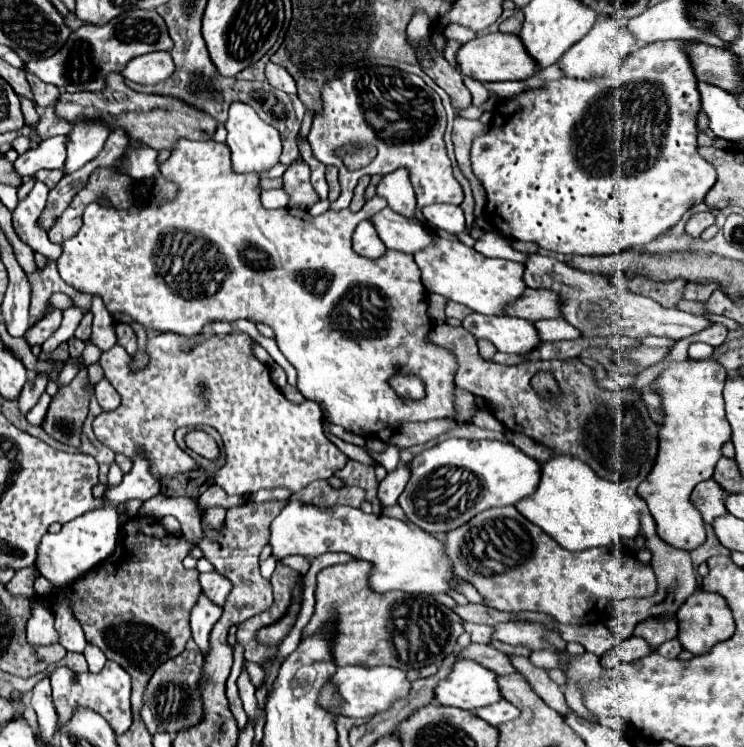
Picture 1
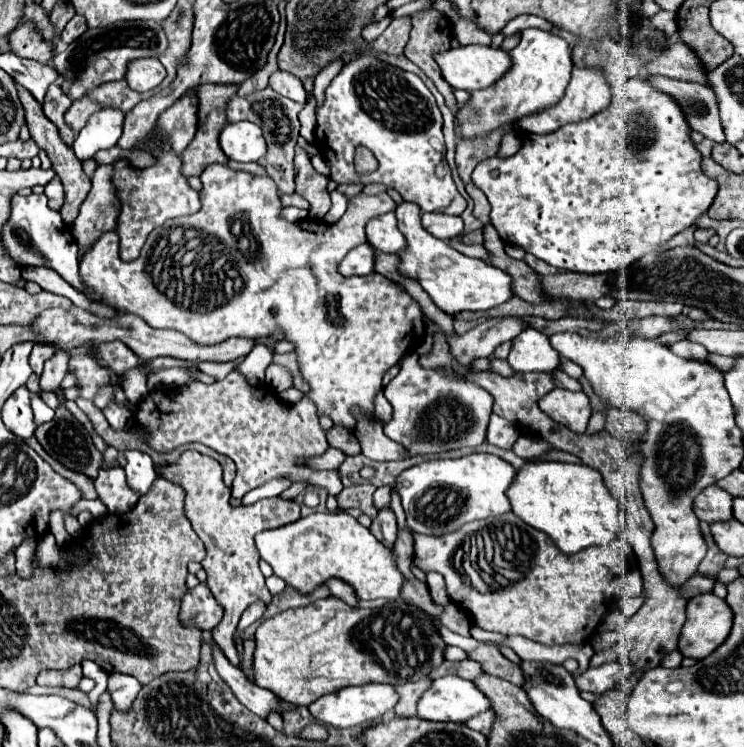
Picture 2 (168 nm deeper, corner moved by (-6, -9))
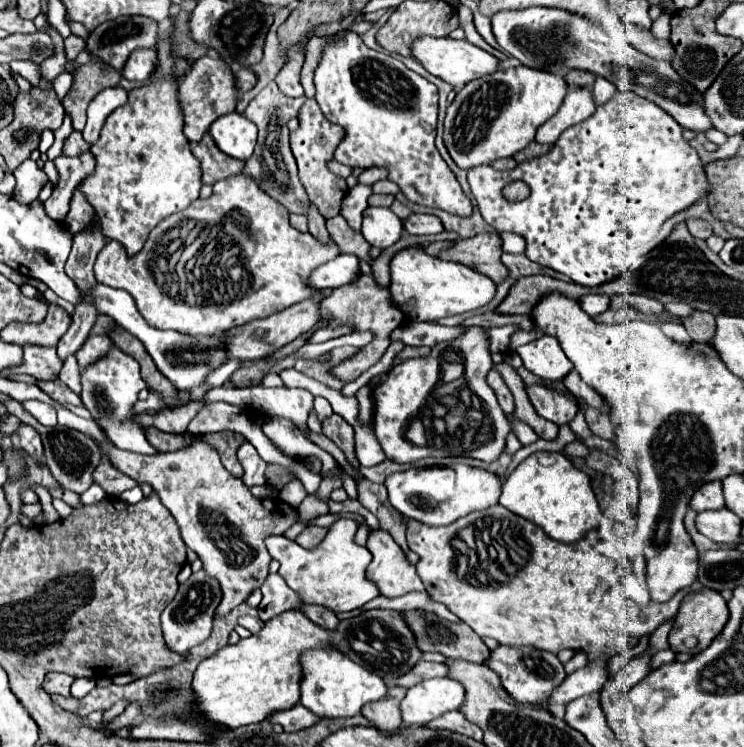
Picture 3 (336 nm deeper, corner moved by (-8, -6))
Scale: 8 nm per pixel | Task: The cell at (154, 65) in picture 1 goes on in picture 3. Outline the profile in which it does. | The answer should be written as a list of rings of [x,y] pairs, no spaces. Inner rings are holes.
[[[136,48],[126,60],[122,76],[128,80],[146,82],[154,70],[156,70],[156,52],[150,48]]]

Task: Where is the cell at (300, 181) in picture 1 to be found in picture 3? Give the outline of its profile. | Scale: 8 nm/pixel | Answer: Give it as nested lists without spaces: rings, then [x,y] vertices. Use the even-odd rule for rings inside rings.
[[[314,98],[306,100],[298,112],[298,130],[290,132],[290,148],[292,148],[292,154],[298,164],[300,180],[304,184],[312,204],[318,208],[318,212],[324,218],[334,218],[340,212],[340,202],[342,202],[344,194],[348,192],[346,180],[328,170],[328,160],[334,158],[334,152],[342,138],[344,138],[344,130],[324,118],[316,100]]]

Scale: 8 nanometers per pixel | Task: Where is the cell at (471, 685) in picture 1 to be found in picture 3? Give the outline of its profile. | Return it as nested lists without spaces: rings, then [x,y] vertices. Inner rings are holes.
[[[430,678],[412,688],[408,688],[406,696],[400,702],[402,720],[410,726],[418,726],[430,722],[432,718],[458,710],[464,702],[464,688],[450,678]]]

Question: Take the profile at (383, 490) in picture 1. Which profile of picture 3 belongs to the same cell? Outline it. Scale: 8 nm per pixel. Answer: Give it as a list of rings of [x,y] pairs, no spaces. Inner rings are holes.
[[[376,530],[368,536],[368,546],[372,562],[366,570],[368,580],[372,580],[380,594],[386,598],[396,598],[414,590],[424,590],[414,566],[406,560],[402,548],[392,540],[386,530]]]

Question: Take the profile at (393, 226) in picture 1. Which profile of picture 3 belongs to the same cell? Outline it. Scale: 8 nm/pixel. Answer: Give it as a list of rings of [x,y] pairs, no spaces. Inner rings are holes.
[[[366,208],[362,222],[362,236],[370,246],[388,248],[402,236],[402,220],[390,208]]]

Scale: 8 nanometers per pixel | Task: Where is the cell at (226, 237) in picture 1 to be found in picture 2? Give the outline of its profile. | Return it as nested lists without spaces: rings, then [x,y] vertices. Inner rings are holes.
[[[212,163],[208,165],[202,175],[200,175],[200,181],[202,181],[202,189],[200,189],[200,197],[202,197],[202,209],[194,215],[186,215],[186,217],[178,217],[178,219],[170,219],[166,221],[164,225],[160,225],[158,229],[154,229],[150,235],[148,235],[148,241],[144,243],[142,251],[140,251],[140,257],[134,259],[134,261],[122,261],[120,259],[120,253],[118,253],[118,233],[116,231],[106,231],[102,233],[88,249],[86,253],[82,255],[82,261],[80,261],[80,277],[82,277],[82,283],[86,287],[88,293],[94,293],[96,297],[100,297],[100,301],[108,303],[110,307],[116,307],[124,313],[132,313],[132,315],[138,315],[142,317],[150,327],[158,327],[158,329],[174,329],[174,331],[180,331],[184,333],[186,337],[190,337],[194,343],[198,345],[216,345],[218,341],[226,341],[228,337],[246,337],[246,339],[268,339],[272,337],[274,333],[282,333],[284,335],[284,341],[292,343],[294,345],[294,353],[296,353],[296,361],[298,361],[298,367],[300,367],[300,373],[302,377],[308,381],[310,385],[310,391],[306,393],[308,399],[314,401],[316,409],[318,409],[318,415],[326,415],[334,421],[336,427],[344,427],[348,431],[354,431],[356,429],[356,423],[358,423],[358,415],[354,413],[354,409],[360,411],[360,417],[366,417],[366,419],[374,419],[374,399],[376,395],[382,391],[382,377],[384,373],[396,365],[408,351],[412,351],[418,341],[424,337],[426,333],[426,323],[424,323],[424,315],[418,307],[418,303],[400,287],[396,285],[394,281],[390,281],[388,277],[380,275],[380,273],[370,273],[370,275],[352,275],[352,277],[344,277],[340,271],[338,271],[338,265],[340,261],[346,257],[346,253],[350,249],[354,249],[356,245],[360,243],[366,243],[366,223],[374,217],[380,217],[384,213],[390,213],[396,209],[396,203],[390,199],[388,193],[380,193],[380,195],[364,195],[360,193],[358,197],[350,199],[348,201],[348,211],[342,215],[342,219],[338,223],[324,223],[324,221],[318,221],[318,219],[304,219],[304,221],[296,221],[296,223],[290,223],[290,221],[284,221],[278,217],[280,209],[282,209],[282,203],[278,199],[276,193],[270,195],[270,189],[276,189],[276,183],[270,179],[270,177],[256,177],[256,175],[250,175],[250,173],[244,173],[244,171],[234,171],[230,169],[228,165],[220,165],[220,163]]]

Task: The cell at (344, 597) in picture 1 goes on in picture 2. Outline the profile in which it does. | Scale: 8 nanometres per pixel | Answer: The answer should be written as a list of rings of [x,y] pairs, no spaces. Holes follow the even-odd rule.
[[[330,595],[326,599],[318,599],[308,607],[288,609],[268,621],[262,621],[262,625],[256,631],[254,683],[264,689],[270,689],[274,695],[294,705],[310,705],[324,693],[332,693],[348,685],[366,685],[366,683],[402,685],[406,681],[418,681],[422,677],[428,677],[430,671],[444,661],[444,649],[446,643],[438,633],[436,621],[414,605],[406,605],[402,601],[386,603],[382,609],[378,609],[376,615],[364,619],[358,607],[350,607],[342,599]]]

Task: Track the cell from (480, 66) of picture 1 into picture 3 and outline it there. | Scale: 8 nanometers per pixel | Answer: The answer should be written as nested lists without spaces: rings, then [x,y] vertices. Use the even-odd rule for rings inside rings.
[[[422,36],[412,42],[412,56],[432,74],[442,78],[444,82],[452,84],[456,90],[464,88],[470,80],[482,78],[490,72],[498,70],[498,60],[484,52],[482,48],[466,42],[466,40],[452,40],[452,38],[434,38],[434,36]]]

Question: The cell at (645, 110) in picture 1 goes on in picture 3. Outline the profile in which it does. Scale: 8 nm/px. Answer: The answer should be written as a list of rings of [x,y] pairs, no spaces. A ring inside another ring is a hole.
[[[616,92],[616,96],[612,100],[608,100],[604,106],[596,108],[596,112],[588,120],[564,130],[562,136],[558,138],[558,142],[552,146],[550,154],[534,158],[530,162],[522,162],[510,172],[498,172],[494,168],[480,166],[480,168],[468,172],[468,182],[470,182],[472,194],[476,196],[476,202],[478,202],[482,218],[492,228],[496,228],[498,232],[516,232],[516,234],[520,234],[526,240],[526,252],[524,254],[530,260],[534,260],[534,262],[538,262],[542,266],[548,266],[548,268],[552,268],[556,272],[566,274],[572,282],[576,282],[580,286],[594,288],[594,286],[600,286],[604,282],[617,282],[617,287],[625,287],[625,292],[632,274],[636,274],[636,271],[639,271],[648,261],[648,250],[652,248],[652,240],[656,238],[656,232],[660,230],[660,226],[670,216],[674,216],[676,212],[686,210],[688,206],[692,206],[708,190],[708,180],[706,180],[702,162],[700,162],[696,150],[682,138],[682,126],[670,114],[664,114],[664,110],[660,110],[656,104],[652,104],[652,102],[640,98],[638,94],[632,94],[632,92]],[[516,180],[522,180],[522,182],[526,182],[530,186],[530,196],[526,200],[520,200],[520,202],[510,202],[510,200],[504,198],[502,190],[504,190],[504,186],[508,186],[510,182],[516,182]]]

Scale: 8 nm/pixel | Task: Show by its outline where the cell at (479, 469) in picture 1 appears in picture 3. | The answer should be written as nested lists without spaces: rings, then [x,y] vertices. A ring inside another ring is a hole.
[[[456,464],[452,468],[410,468],[394,472],[386,478],[384,486],[388,490],[390,504],[402,516],[414,518],[428,526],[448,526],[460,516],[486,510],[498,502],[502,492],[500,476],[464,464]]]

